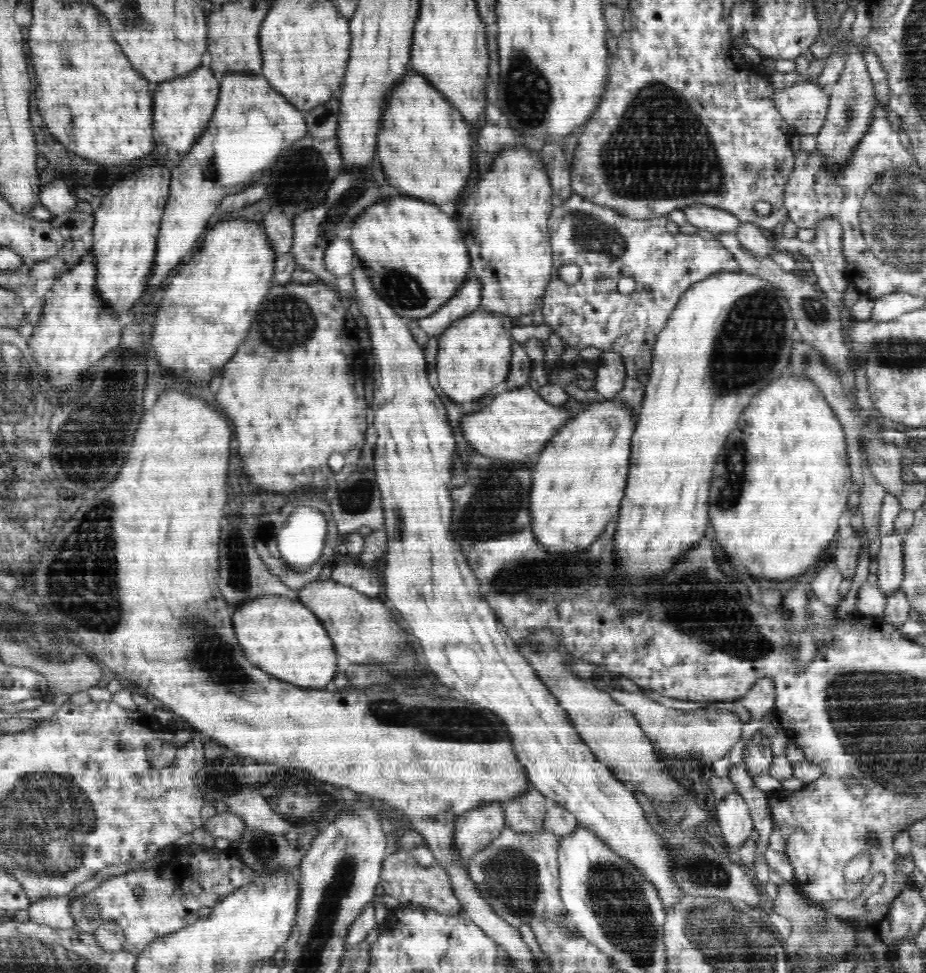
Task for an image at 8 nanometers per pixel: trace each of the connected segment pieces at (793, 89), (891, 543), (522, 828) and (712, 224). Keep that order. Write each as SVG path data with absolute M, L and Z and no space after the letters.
M804 79L783 90L775 90L774 106L786 124L798 134L817 135L827 117L829 95L825 88Z
M894 530L892 534L880 538L880 549L875 560L878 563L878 588L888 598L901 586L904 576L902 535Z
M535 788L514 801L505 802L502 807L506 827L519 833L537 833L544 830L546 798Z
M696 204L683 209L688 222L688 228L710 233L736 232L740 228L738 220L731 212L712 206Z

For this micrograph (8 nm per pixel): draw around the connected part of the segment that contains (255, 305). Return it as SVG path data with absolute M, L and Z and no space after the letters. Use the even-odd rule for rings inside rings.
M251 217L248 220L230 218L219 221L208 230L205 239L188 266L182 266L180 274L170 280L170 286L166 288L166 296L156 316L156 330L152 334L152 350L160 364L172 370L172 376L178 376L190 384L208 382L196 378L212 378L216 368L222 368L242 344L246 332L250 330L252 318L262 304L264 294L268 294L274 285L272 278L277 257L262 226L252 221Z

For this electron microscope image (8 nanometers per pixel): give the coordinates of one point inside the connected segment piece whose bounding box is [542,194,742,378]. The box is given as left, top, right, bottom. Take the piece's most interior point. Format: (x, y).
(607, 245)

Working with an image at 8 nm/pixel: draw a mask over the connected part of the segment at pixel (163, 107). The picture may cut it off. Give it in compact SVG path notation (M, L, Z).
M206 63L206 68L193 70L186 77L178 77L172 81L164 81L154 94L154 134L168 148L189 152L200 140L204 130L213 118L221 89L220 77Z

